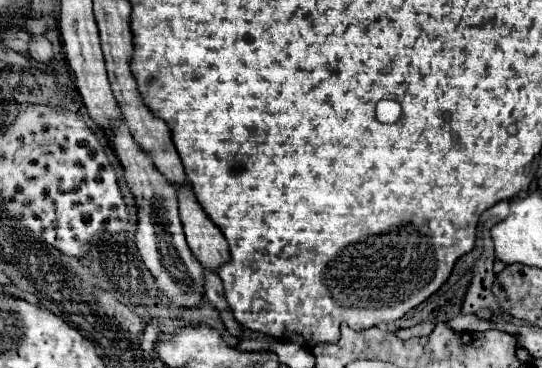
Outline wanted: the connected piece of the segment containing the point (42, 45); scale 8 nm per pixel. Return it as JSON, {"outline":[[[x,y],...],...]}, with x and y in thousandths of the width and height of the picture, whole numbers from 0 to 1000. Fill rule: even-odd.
{"outline":[[[59,95],[55,111],[55,149],[70,171],[89,171],[96,166],[96,122],[81,95]]]}

